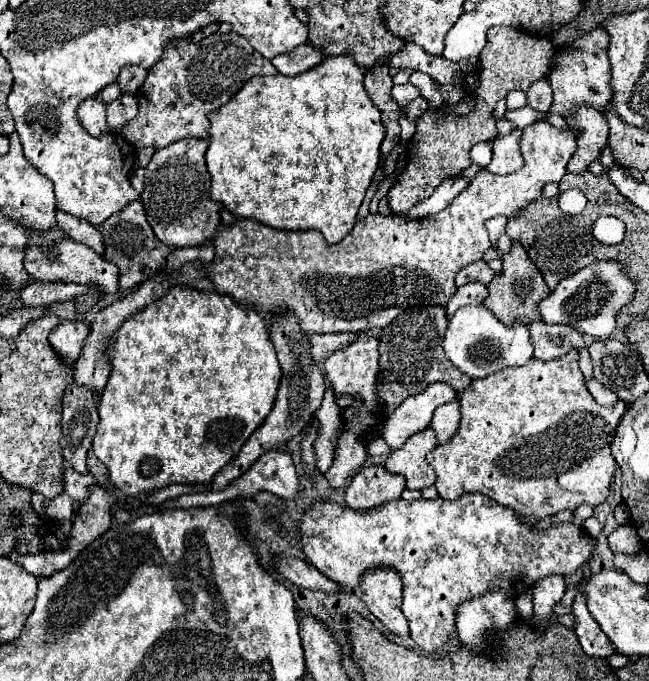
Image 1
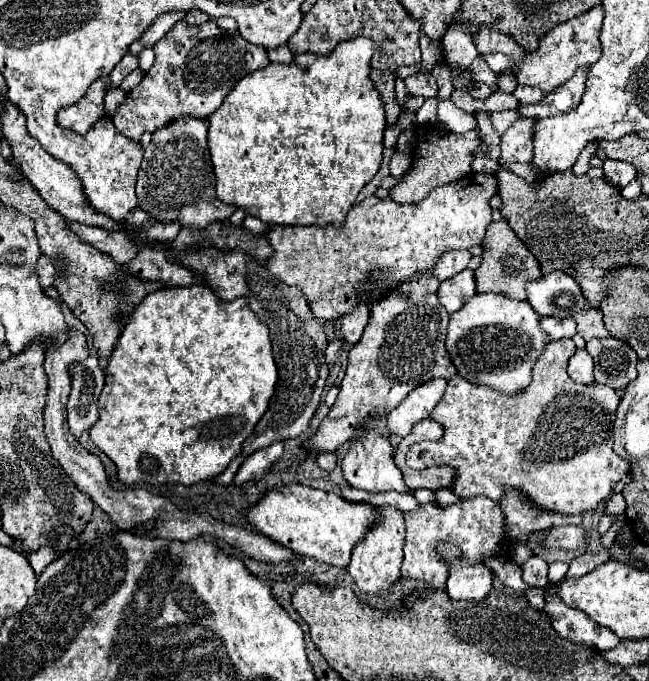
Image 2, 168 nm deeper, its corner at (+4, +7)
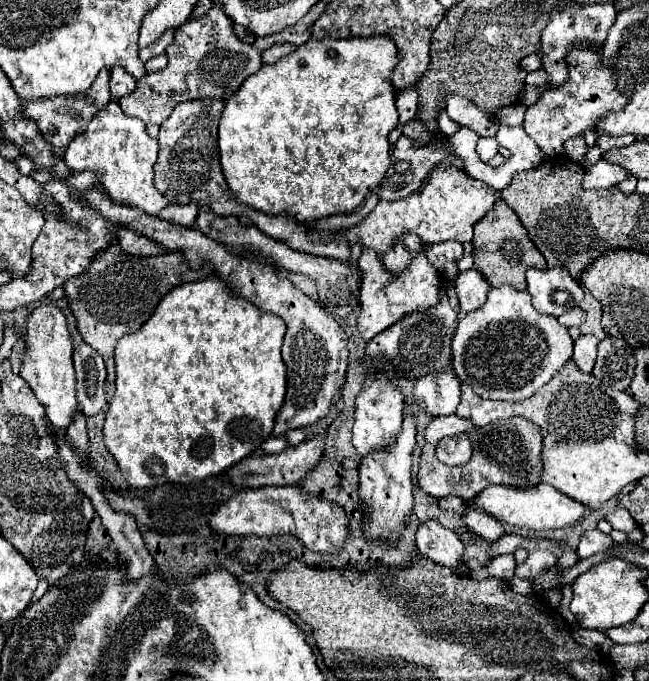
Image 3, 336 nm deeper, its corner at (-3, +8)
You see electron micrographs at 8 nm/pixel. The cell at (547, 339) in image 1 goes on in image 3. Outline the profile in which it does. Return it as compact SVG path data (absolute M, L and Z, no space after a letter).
M575 307L573 311L561 315L557 321L559 321L561 325L565 325L565 327L581 327L583 321L585 321L585 311L579 309L579 307Z

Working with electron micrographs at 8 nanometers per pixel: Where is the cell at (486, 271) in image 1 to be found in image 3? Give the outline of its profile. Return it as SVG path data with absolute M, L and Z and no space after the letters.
M457 241L437 243L427 247L429 263L441 273L443 279L453 279L457 273L457 261L463 257L463 245Z

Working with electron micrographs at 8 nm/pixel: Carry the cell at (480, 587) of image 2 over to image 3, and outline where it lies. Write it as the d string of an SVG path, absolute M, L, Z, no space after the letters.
M433 519L425 521L417 529L415 543L419 555L449 567L457 577L469 577L469 569L465 567L467 563L463 561L463 543L451 529L445 529Z

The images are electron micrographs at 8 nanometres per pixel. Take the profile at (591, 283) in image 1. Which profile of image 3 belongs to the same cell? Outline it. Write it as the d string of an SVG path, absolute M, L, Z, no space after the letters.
M567 267L553 269L529 269L527 291L533 297L533 307L539 313L559 317L583 301L583 287L571 279Z

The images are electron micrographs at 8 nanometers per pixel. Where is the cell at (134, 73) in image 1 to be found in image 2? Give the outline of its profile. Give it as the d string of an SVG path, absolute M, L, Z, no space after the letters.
M164 12L164 16L158 16L150 26L148 32L144 32L144 36L140 36L140 40L134 40L134 44L130 46L132 54L140 54L144 48L154 46L162 36L168 34L168 30L180 22L186 14L184 12Z

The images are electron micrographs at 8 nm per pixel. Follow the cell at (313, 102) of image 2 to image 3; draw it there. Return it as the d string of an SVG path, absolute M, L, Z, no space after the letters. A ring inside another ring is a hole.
M377 35L377 37L351 37L351 39L309 39L307 43L303 43L301 47L297 47L291 55L279 59L275 65L265 65L259 69L259 73L251 75L243 87L239 87L239 91L235 91L235 95L231 95L231 99L225 101L221 119L219 119L219 151L221 151L221 167L227 179L227 185L231 189L231 195L239 201L245 203L253 209L259 209L267 215L291 215L291 219L299 219L301 223L309 223L309 221L317 221L321 217L329 217L329 215L339 215L339 213L351 213L355 207L359 207L367 193L371 193L369 189L377 187L383 179L385 173L389 169L389 133L397 127L399 117L397 117L397 107L395 107L395 93L393 93L393 85L391 85L391 69L395 67L397 61L397 47L395 43L385 37L385 35ZM329 51L335 51L337 55L331 57Z

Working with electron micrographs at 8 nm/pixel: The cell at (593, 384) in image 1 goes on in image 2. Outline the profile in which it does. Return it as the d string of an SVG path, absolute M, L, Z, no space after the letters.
M578 348L568 362L568 374L574 382L592 384L594 382L592 366L594 366L594 362L592 362L592 356L586 352L586 348Z

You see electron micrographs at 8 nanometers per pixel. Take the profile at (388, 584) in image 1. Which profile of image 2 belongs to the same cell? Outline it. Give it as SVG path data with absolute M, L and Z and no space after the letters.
M376 506L376 514L380 516L378 524L368 530L368 536L352 548L352 560L348 564L348 572L360 590L368 594L382 594L388 592L390 586L400 578L400 564L402 564L402 546L404 546L404 512L394 506Z

